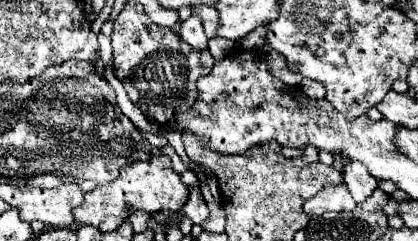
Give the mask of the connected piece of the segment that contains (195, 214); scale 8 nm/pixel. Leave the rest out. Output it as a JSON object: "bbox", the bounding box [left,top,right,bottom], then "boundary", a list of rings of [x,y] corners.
{"bbox":[183,185,209,225],"boundary":[[[191,185],[189,191],[191,191],[191,195],[189,195],[189,201],[183,207],[183,213],[195,225],[203,225],[207,221],[207,217],[209,217],[209,209],[207,209],[207,203],[203,199],[203,193],[201,193],[199,185]]]}

